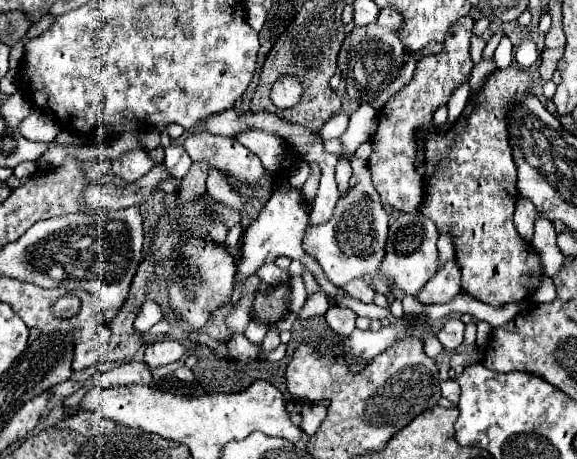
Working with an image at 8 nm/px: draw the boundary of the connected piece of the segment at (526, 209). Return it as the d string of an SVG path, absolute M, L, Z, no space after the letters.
M518 198L516 212L514 212L514 226L524 240L532 240L536 212L538 210L532 206L532 202L528 202L528 198Z

